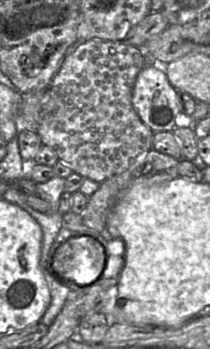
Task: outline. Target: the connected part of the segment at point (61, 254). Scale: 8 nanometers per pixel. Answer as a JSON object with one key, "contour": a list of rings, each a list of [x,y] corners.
{"contour":[[[77,234],[57,247],[52,258],[52,269],[60,281],[87,286],[101,276],[105,262],[102,244],[92,236]]]}

